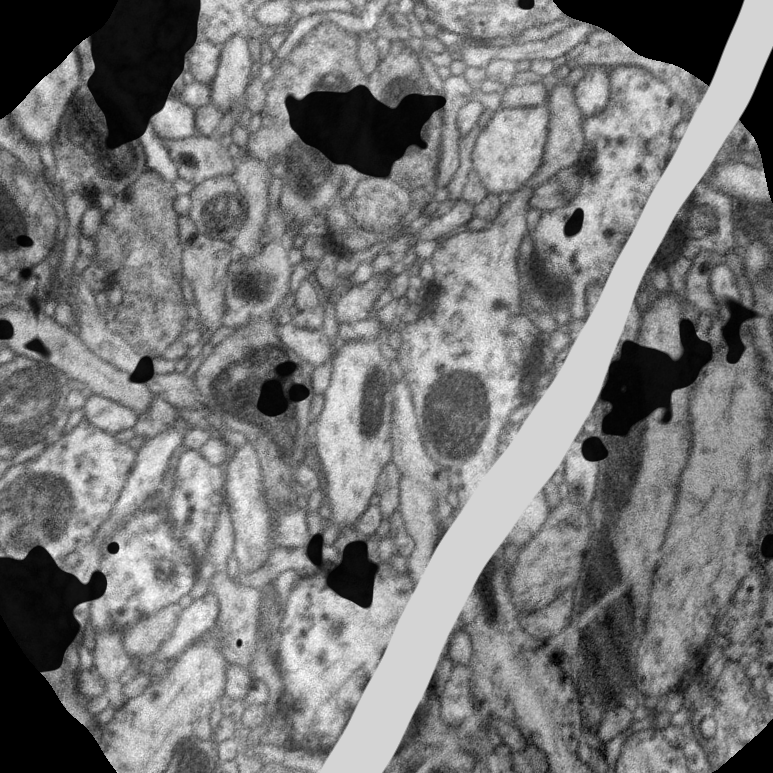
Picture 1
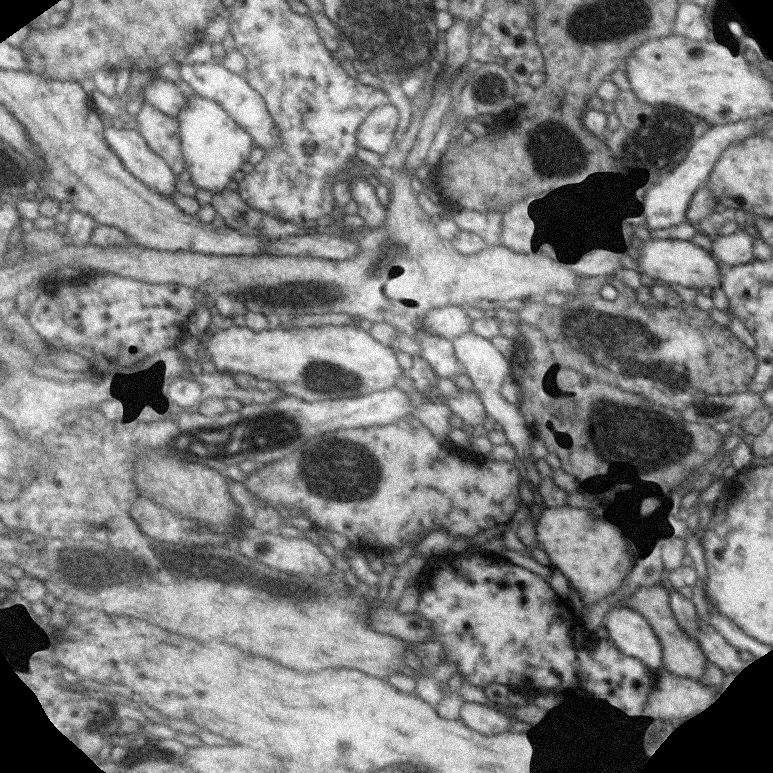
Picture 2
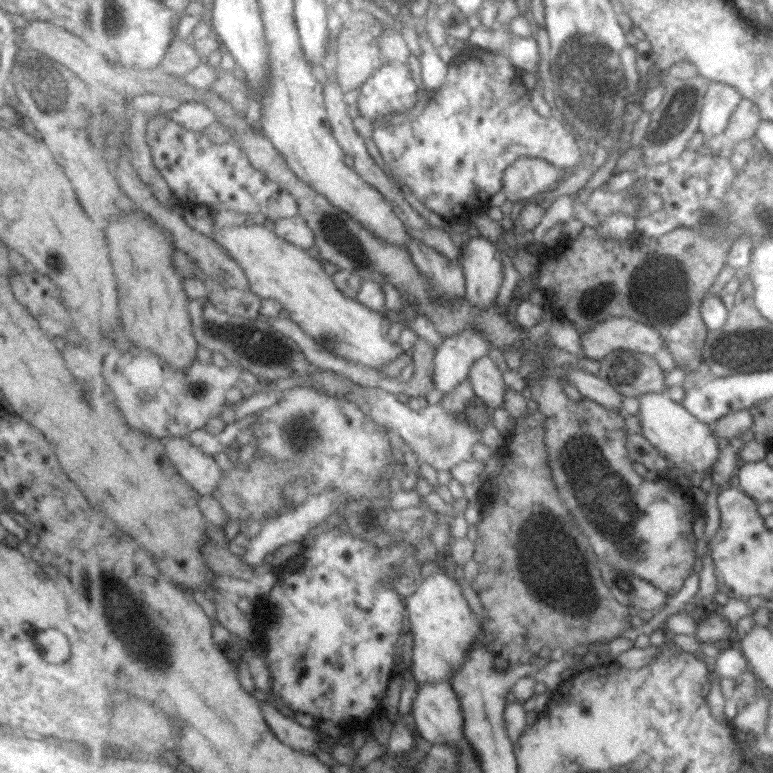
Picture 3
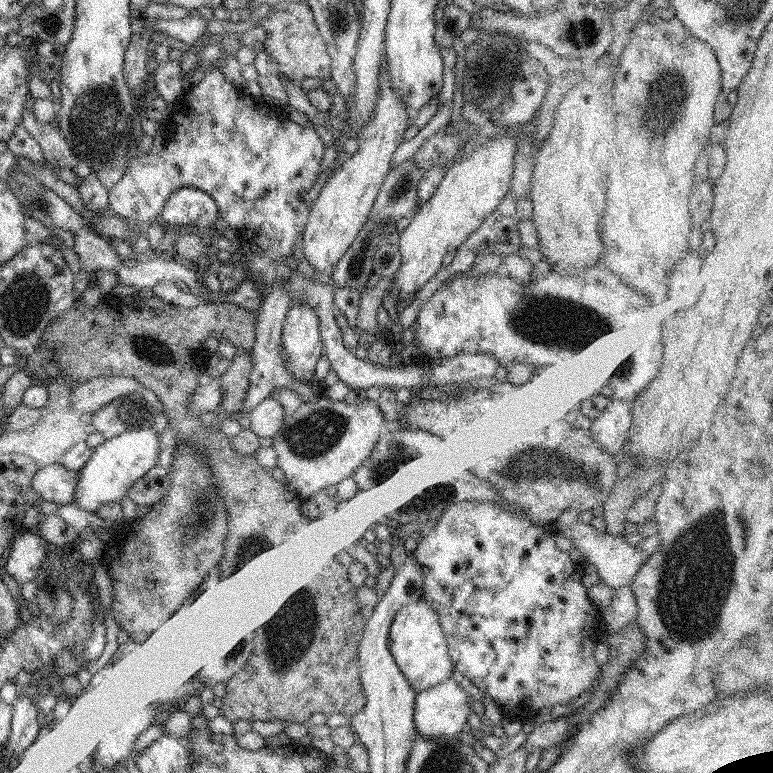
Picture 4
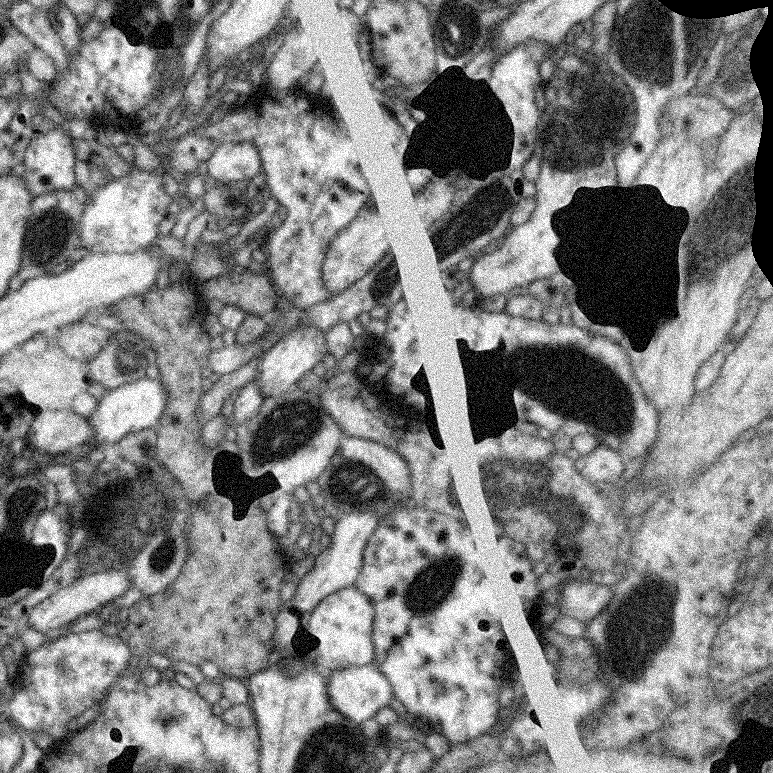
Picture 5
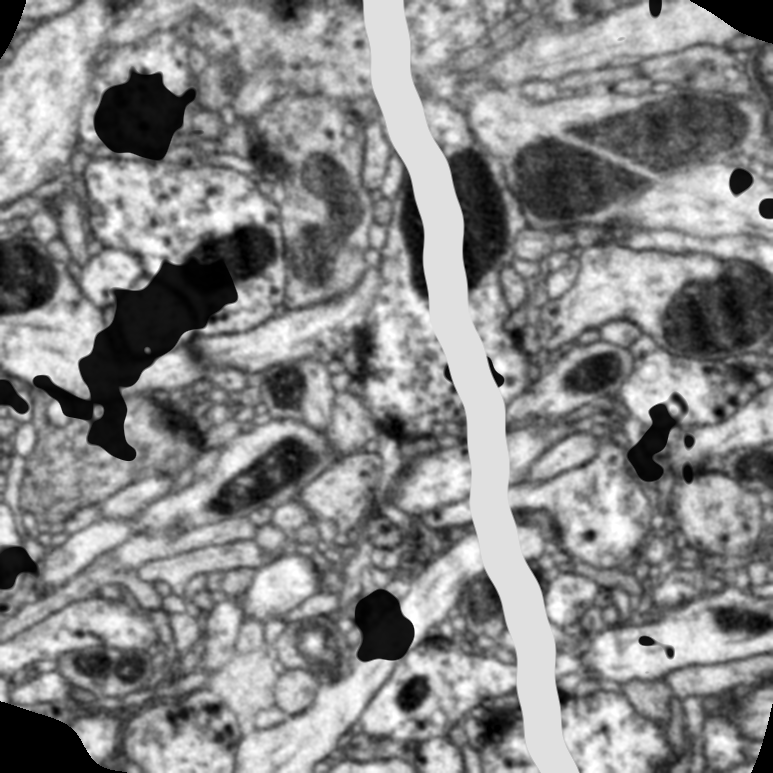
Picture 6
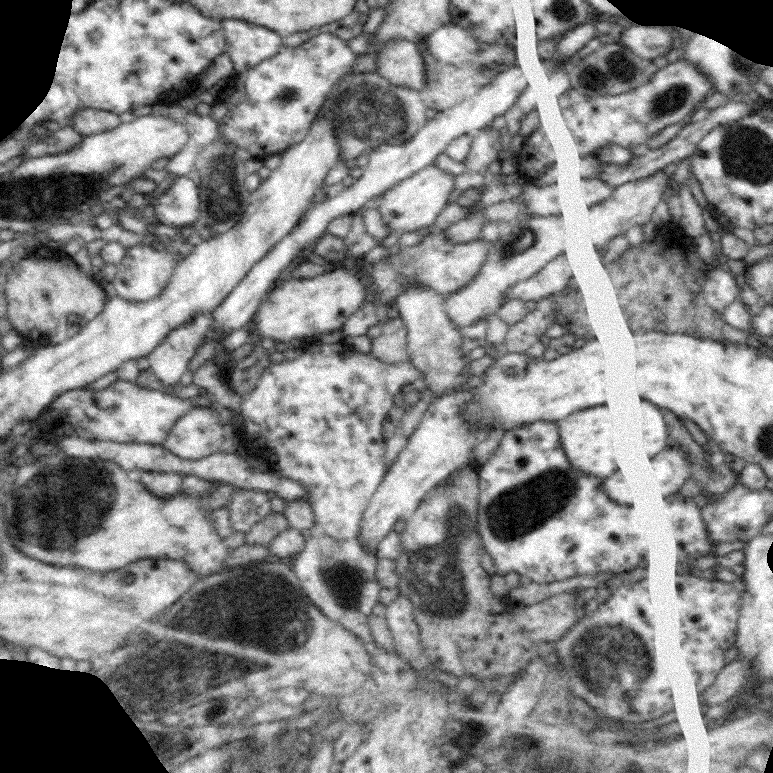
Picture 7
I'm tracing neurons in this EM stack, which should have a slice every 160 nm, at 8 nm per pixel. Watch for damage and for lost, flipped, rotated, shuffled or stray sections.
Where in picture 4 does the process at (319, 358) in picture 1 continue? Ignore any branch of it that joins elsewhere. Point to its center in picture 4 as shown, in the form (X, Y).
(266, 419)

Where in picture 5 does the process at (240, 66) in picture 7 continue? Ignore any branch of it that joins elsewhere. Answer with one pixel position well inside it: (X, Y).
(50, 162)

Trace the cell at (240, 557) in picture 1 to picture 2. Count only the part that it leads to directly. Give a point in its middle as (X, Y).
(324, 246)

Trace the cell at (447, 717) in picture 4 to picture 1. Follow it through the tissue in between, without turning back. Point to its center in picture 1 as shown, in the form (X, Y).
(592, 93)

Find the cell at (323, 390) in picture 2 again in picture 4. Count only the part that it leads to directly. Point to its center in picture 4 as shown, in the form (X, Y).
(472, 188)

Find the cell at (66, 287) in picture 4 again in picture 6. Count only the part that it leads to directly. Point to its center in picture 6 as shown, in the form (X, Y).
(361, 748)

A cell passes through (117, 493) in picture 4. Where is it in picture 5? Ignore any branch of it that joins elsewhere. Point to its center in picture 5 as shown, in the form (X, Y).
(137, 406)

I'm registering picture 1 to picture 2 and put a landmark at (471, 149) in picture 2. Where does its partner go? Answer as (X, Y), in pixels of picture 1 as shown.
(135, 321)

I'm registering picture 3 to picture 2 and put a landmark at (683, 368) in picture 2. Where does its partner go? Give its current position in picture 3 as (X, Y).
(639, 544)

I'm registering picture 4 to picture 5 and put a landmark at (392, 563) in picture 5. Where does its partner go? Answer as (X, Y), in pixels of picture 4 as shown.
(454, 560)

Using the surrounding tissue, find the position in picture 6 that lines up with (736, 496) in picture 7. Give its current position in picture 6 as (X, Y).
(66, 226)

